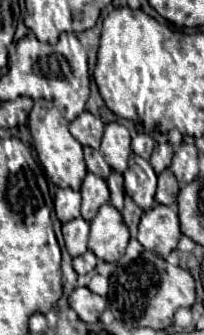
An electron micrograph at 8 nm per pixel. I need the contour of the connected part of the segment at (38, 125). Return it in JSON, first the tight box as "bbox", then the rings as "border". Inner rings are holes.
{"bbox":[29,100,87,190],"border":[[[35,100],[35,106],[29,114],[29,130],[33,136],[33,146],[37,150],[37,156],[43,164],[43,170],[49,180],[55,182],[61,188],[81,190],[81,182],[87,174],[87,166],[83,160],[83,148],[81,144],[71,136],[67,130],[69,122],[65,116],[49,102],[49,100]]]}

